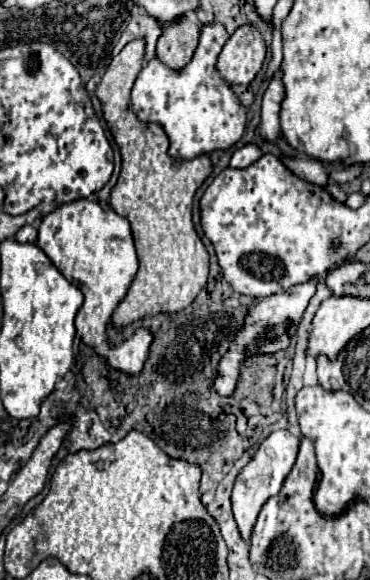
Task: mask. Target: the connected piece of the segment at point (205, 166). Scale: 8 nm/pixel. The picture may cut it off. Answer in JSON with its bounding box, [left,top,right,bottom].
[96,38,212,328]

